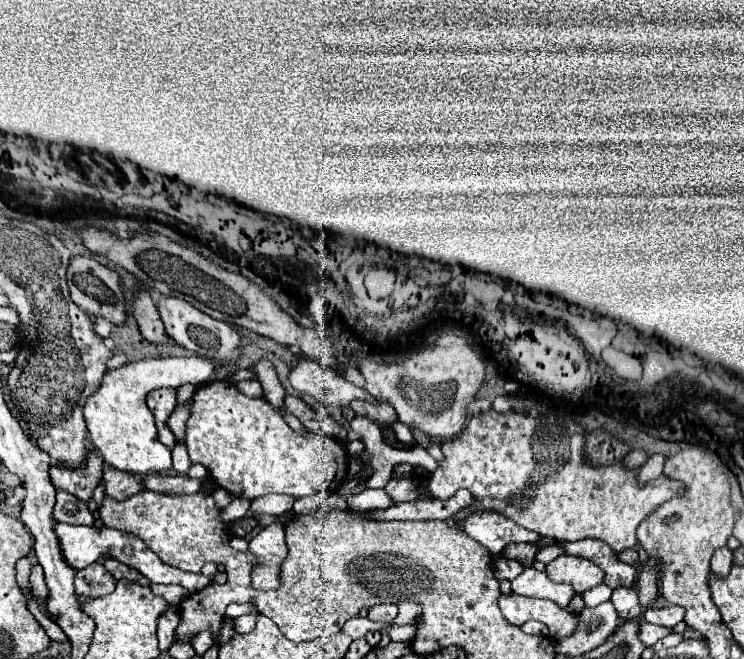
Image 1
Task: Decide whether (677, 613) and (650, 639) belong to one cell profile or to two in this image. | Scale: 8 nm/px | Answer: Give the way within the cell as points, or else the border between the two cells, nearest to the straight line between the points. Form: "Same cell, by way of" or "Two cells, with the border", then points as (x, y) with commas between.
Two cells, with the border (642, 620), (645, 620), (647, 623), (652, 623), (658, 626), (673, 628)

